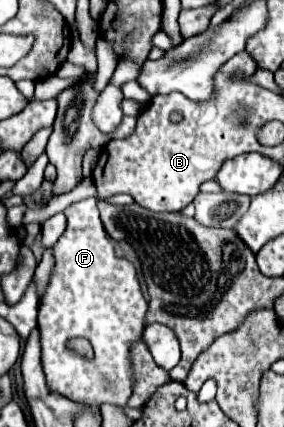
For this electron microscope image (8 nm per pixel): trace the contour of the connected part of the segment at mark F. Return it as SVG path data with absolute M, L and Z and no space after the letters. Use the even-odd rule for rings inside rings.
M86 198L76 204L70 204L64 214L68 218L68 226L60 240L54 244L54 270L50 274L50 282L40 298L38 306L38 330L42 344L42 366L46 374L48 388L64 394L74 402L86 404L126 404L132 394L132 372L130 372L130 346L142 336L144 330L144 314L148 302L142 296L136 268L128 260L120 260L114 256L114 248L102 228L96 198ZM70 338L88 338L94 348L94 358L84 360L80 354L70 350L66 342Z

